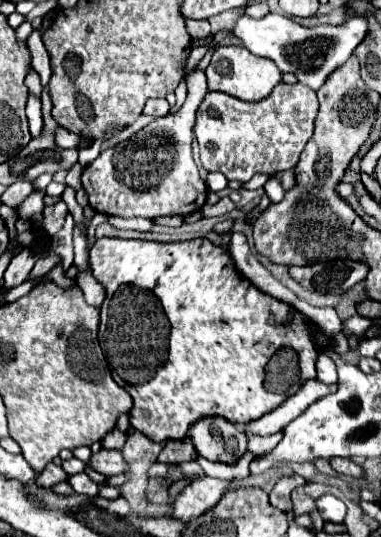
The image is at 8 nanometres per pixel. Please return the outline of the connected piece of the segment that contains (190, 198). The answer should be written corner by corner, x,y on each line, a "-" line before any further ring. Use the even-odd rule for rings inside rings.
201,69
187,75
187,99
177,113
157,117
125,143
101,151
101,155
83,169
83,189
89,205
107,215
117,217
145,217
161,215
189,215
201,211
207,201
207,185
199,177
197,165
191,157
195,111
207,93
207,79

